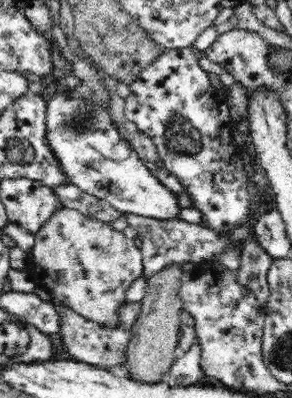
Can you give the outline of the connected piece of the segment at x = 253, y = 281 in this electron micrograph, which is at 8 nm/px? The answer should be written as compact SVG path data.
M255 238L242 241L240 248L240 269L234 272L237 282L245 284L262 304L267 303L269 297L267 275L273 259L267 251L262 250L261 244Z

